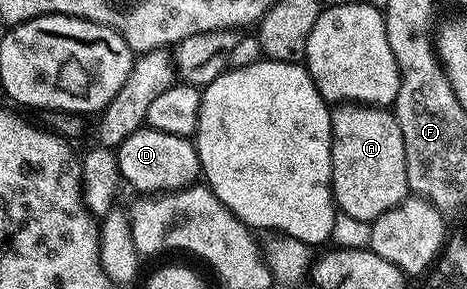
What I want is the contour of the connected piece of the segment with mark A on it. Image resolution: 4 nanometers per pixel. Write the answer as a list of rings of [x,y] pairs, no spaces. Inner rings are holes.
[[[338,104],[330,111],[330,185],[334,191],[334,200],[337,209],[341,213],[352,216],[356,220],[374,222],[388,208],[396,208],[411,193],[408,184],[408,172],[406,171],[406,161],[404,160],[404,136],[400,136],[400,124],[395,120],[393,113],[389,109],[369,104]]]

